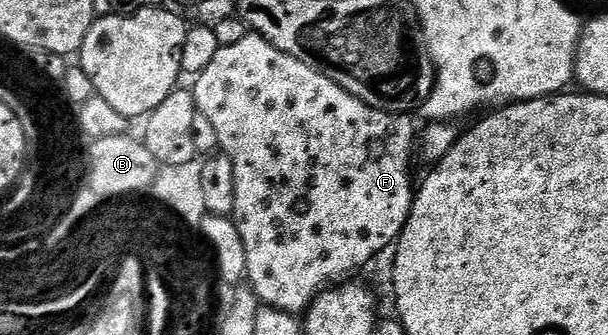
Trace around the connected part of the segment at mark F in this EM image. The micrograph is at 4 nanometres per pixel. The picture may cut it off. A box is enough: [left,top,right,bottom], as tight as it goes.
[192,32,416,316]

